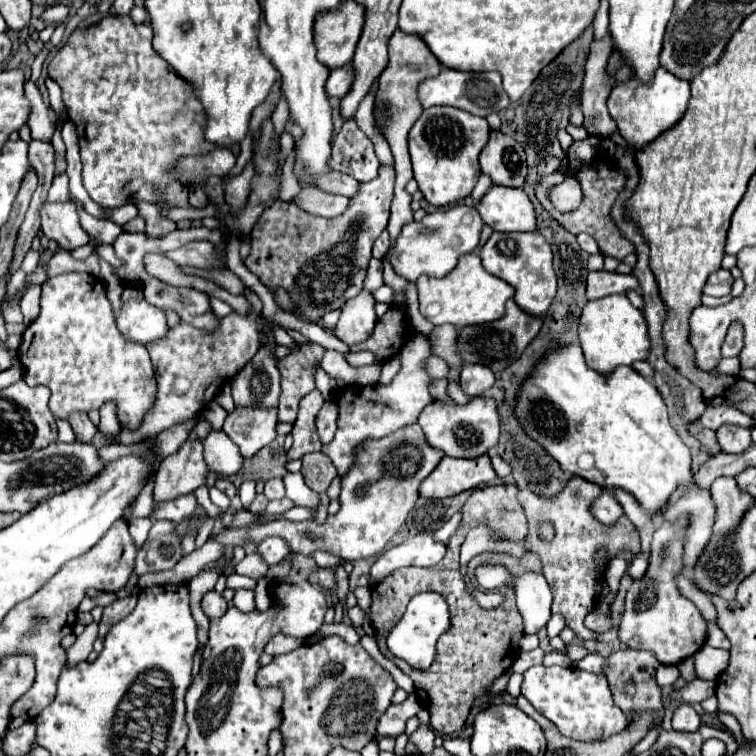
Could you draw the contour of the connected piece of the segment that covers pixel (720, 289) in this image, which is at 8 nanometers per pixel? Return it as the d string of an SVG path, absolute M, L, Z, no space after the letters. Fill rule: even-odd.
M720 268L720 270L716 270L714 274L708 276L708 280L706 280L706 284L704 284L704 294L708 294L708 296L718 296L718 298L728 296L732 282L734 282L732 274L730 274L728 270Z

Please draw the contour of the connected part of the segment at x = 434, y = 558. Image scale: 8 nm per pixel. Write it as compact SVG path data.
M426 532L416 534L406 542L380 554L370 570L370 578L378 582L404 566L434 566L444 558L444 554L446 554L446 546L434 542L432 534Z

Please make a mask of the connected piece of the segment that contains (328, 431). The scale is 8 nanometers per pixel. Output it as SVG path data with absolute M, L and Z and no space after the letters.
M332 400L324 402L324 406L322 406L322 410L316 418L316 428L318 428L322 444L328 444L334 438L336 420L338 420L338 404L332 402Z

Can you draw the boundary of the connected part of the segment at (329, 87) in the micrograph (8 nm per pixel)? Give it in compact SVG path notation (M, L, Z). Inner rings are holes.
M342 66L338 70L332 70L326 80L326 96L328 98L342 98L346 90L350 90L350 82L354 82L354 72L348 66Z

